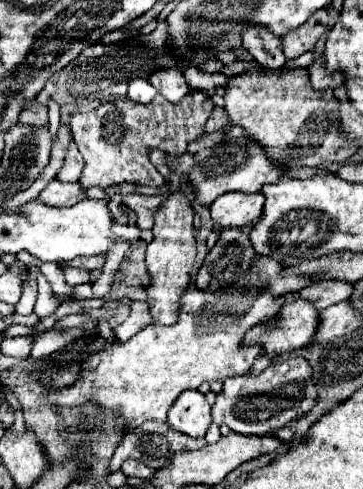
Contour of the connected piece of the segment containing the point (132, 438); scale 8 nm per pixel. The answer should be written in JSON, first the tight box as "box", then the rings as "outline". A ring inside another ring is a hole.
{"box":[109,421,205,473],"outline":[[[147,421],[141,427],[125,433],[123,441],[119,443],[119,447],[111,457],[109,473],[115,473],[125,459],[137,459],[153,469],[161,469],[169,465],[173,453],[185,449],[201,449],[203,445],[205,439],[193,439],[175,433],[167,423]]]}

